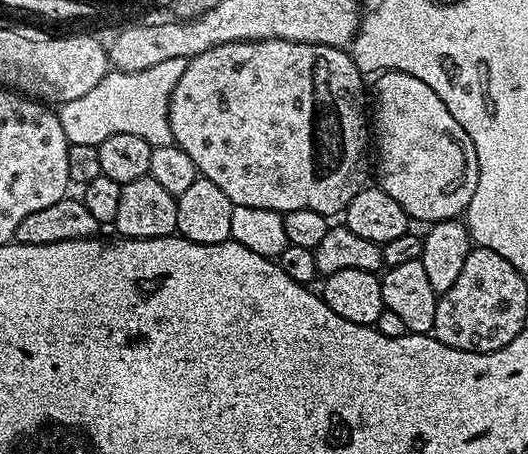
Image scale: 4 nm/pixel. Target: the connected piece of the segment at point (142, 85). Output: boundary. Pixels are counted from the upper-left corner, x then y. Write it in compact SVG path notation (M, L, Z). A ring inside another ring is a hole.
M175 59L158 62L140 72L108 71L87 94L58 105L61 130L65 130L67 143L98 146L113 134L137 134L153 146L172 143L167 107L186 69L182 59Z

